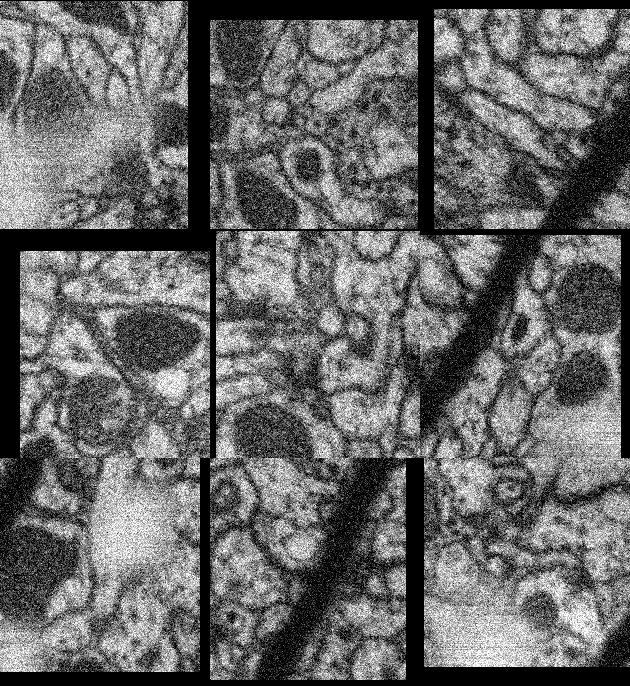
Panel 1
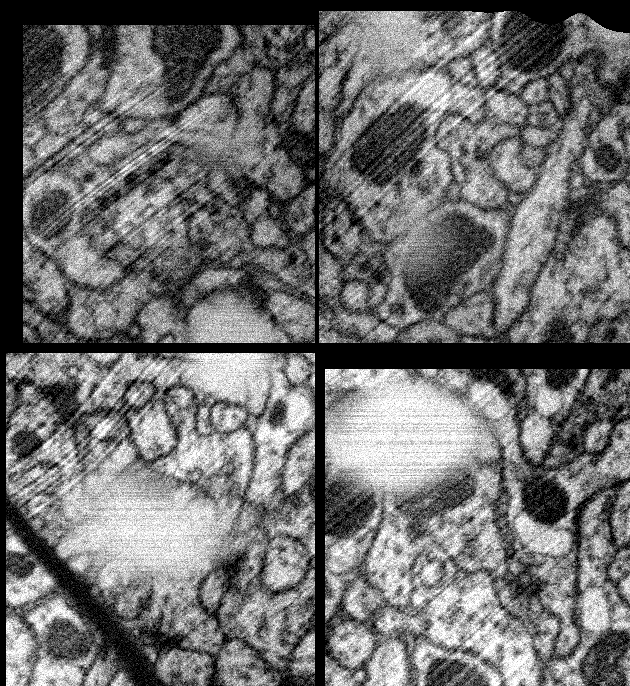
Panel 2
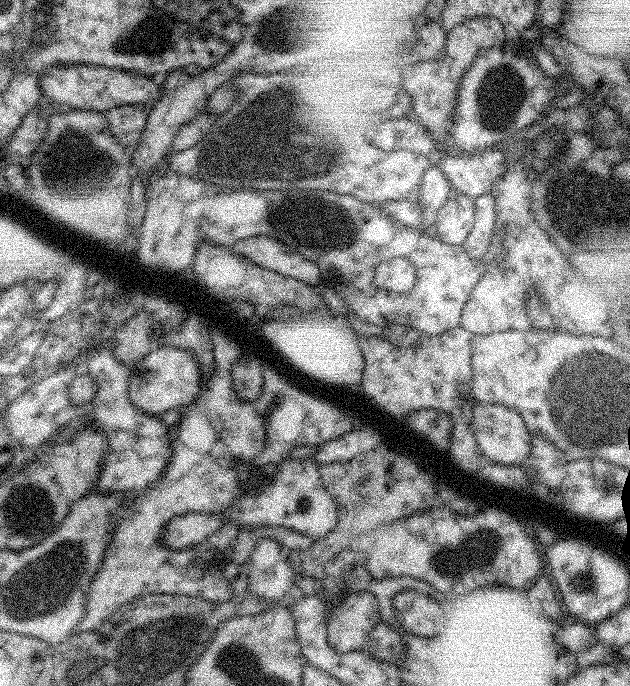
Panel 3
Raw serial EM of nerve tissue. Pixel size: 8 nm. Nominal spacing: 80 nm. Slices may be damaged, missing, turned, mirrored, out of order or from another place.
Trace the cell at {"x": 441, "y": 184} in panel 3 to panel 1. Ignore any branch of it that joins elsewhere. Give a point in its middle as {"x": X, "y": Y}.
{"x": 149, "y": 271}

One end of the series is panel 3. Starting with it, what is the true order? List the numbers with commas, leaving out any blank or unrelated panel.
3, 2, 1

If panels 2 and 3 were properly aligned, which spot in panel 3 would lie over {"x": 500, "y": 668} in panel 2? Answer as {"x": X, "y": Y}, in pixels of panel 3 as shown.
{"x": 479, "y": 53}

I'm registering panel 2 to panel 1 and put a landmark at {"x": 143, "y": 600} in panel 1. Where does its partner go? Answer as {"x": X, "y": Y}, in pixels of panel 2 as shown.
{"x": 562, "y": 283}

